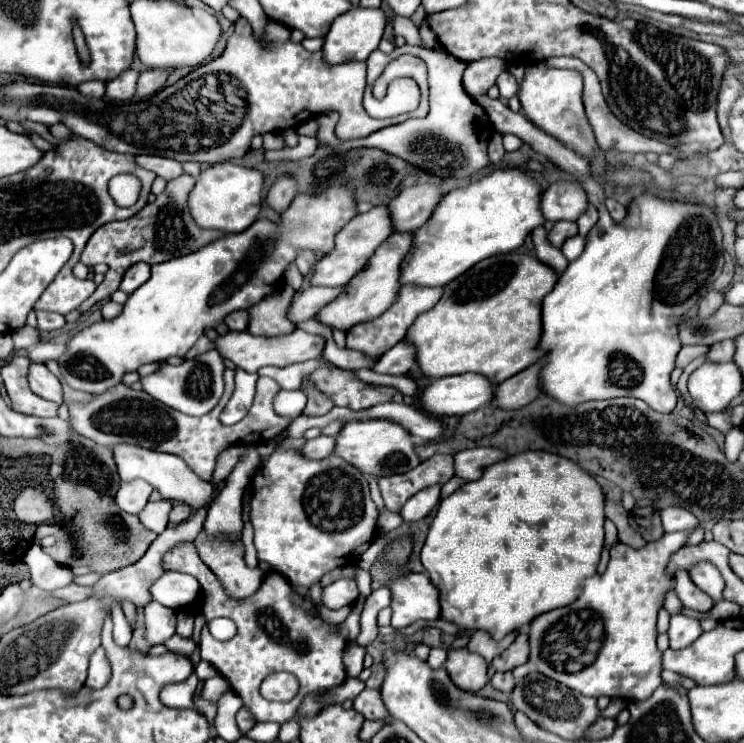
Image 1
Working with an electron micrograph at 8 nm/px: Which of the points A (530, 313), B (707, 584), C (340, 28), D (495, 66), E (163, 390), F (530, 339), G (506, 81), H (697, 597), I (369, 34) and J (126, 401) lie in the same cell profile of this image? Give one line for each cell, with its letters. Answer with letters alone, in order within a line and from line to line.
A F
B
C I
D
E
G
H
J

